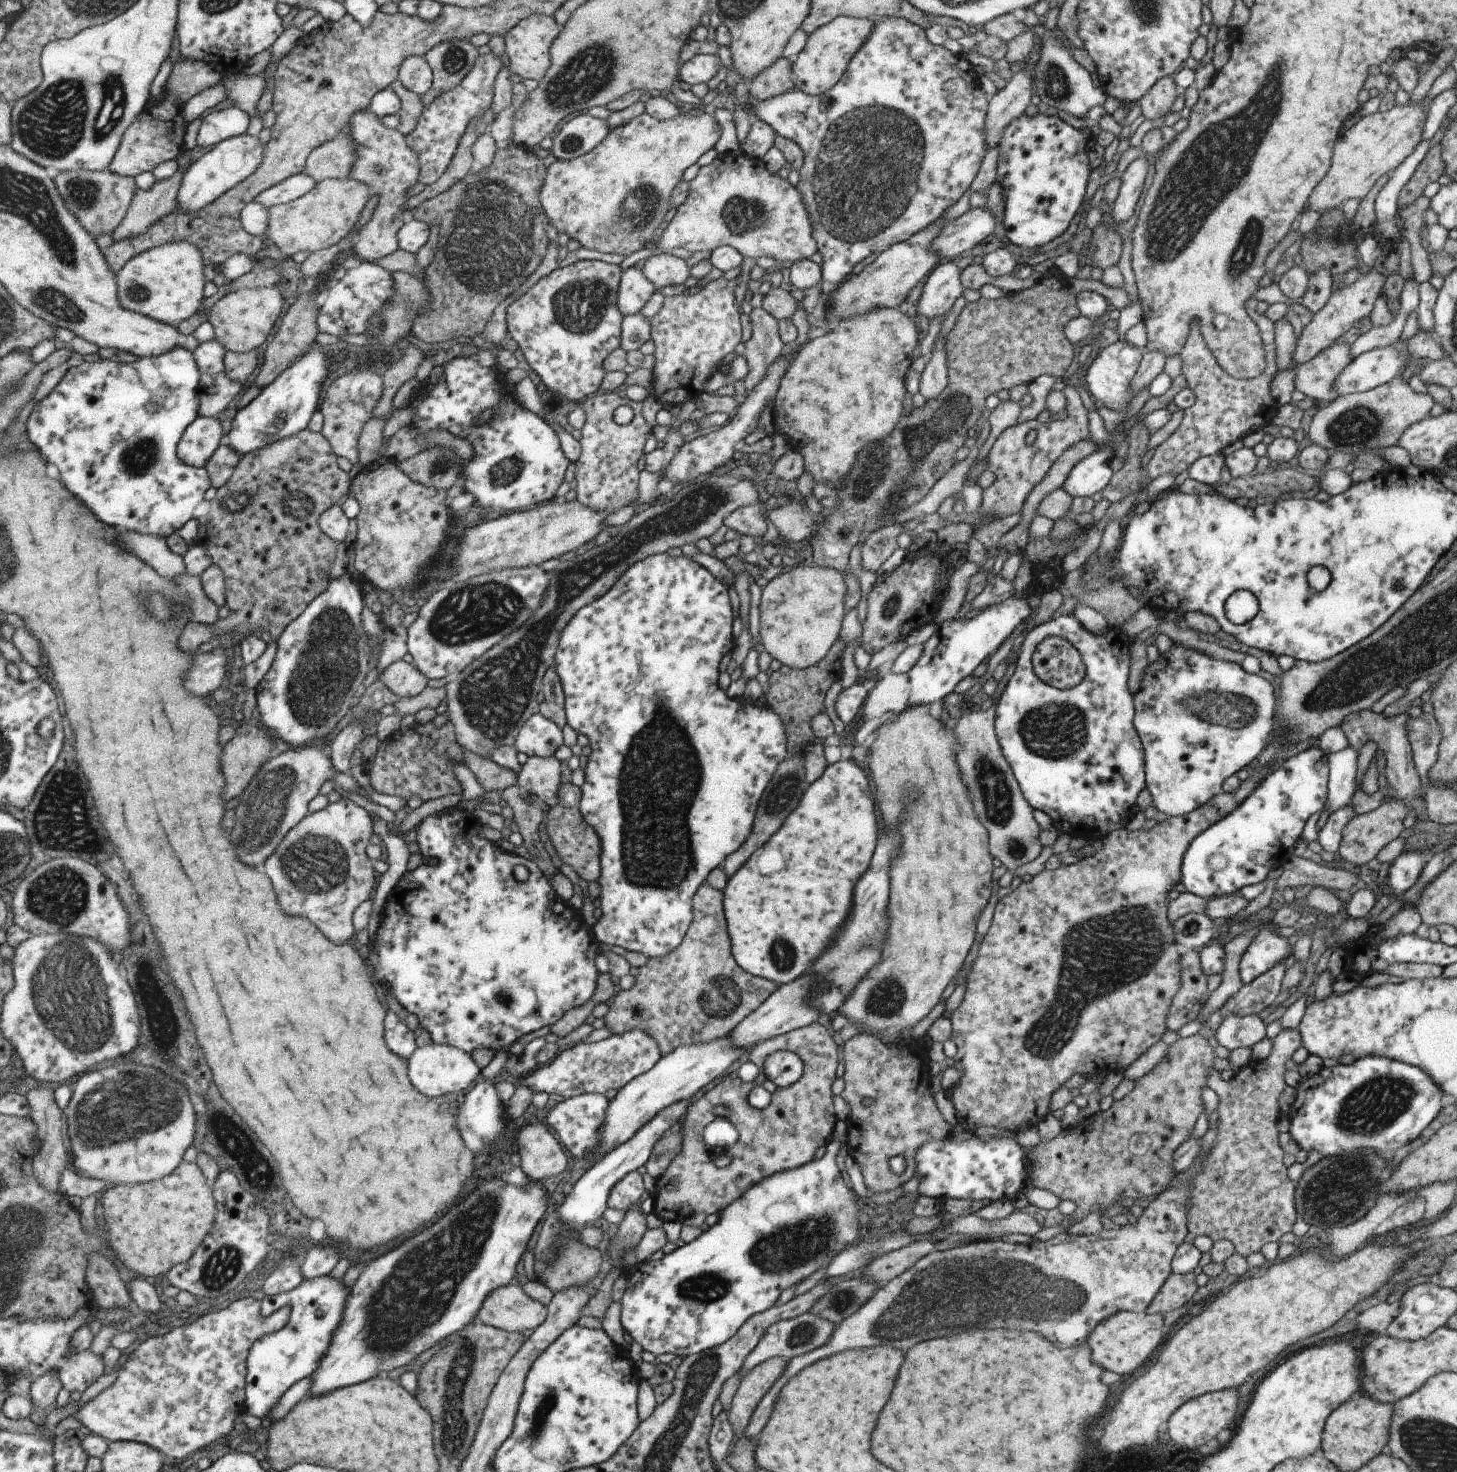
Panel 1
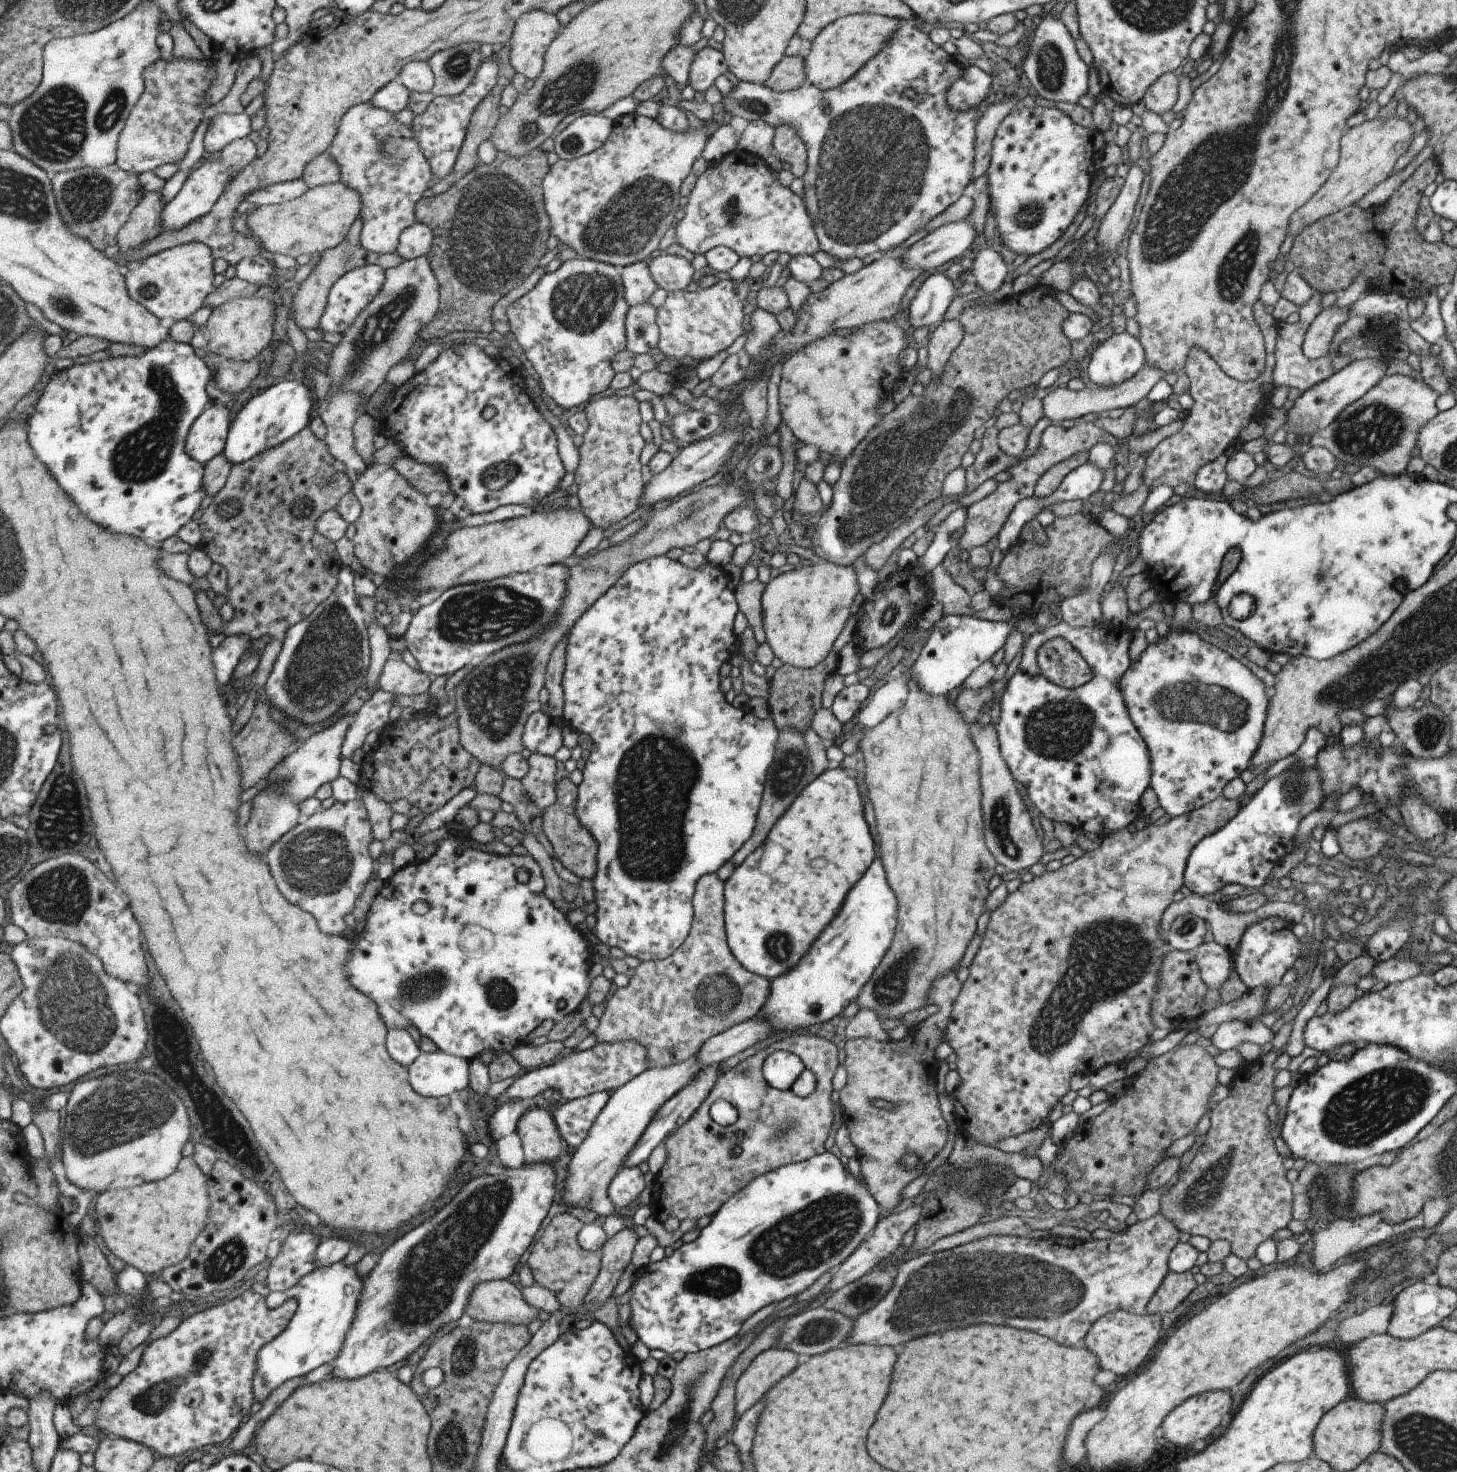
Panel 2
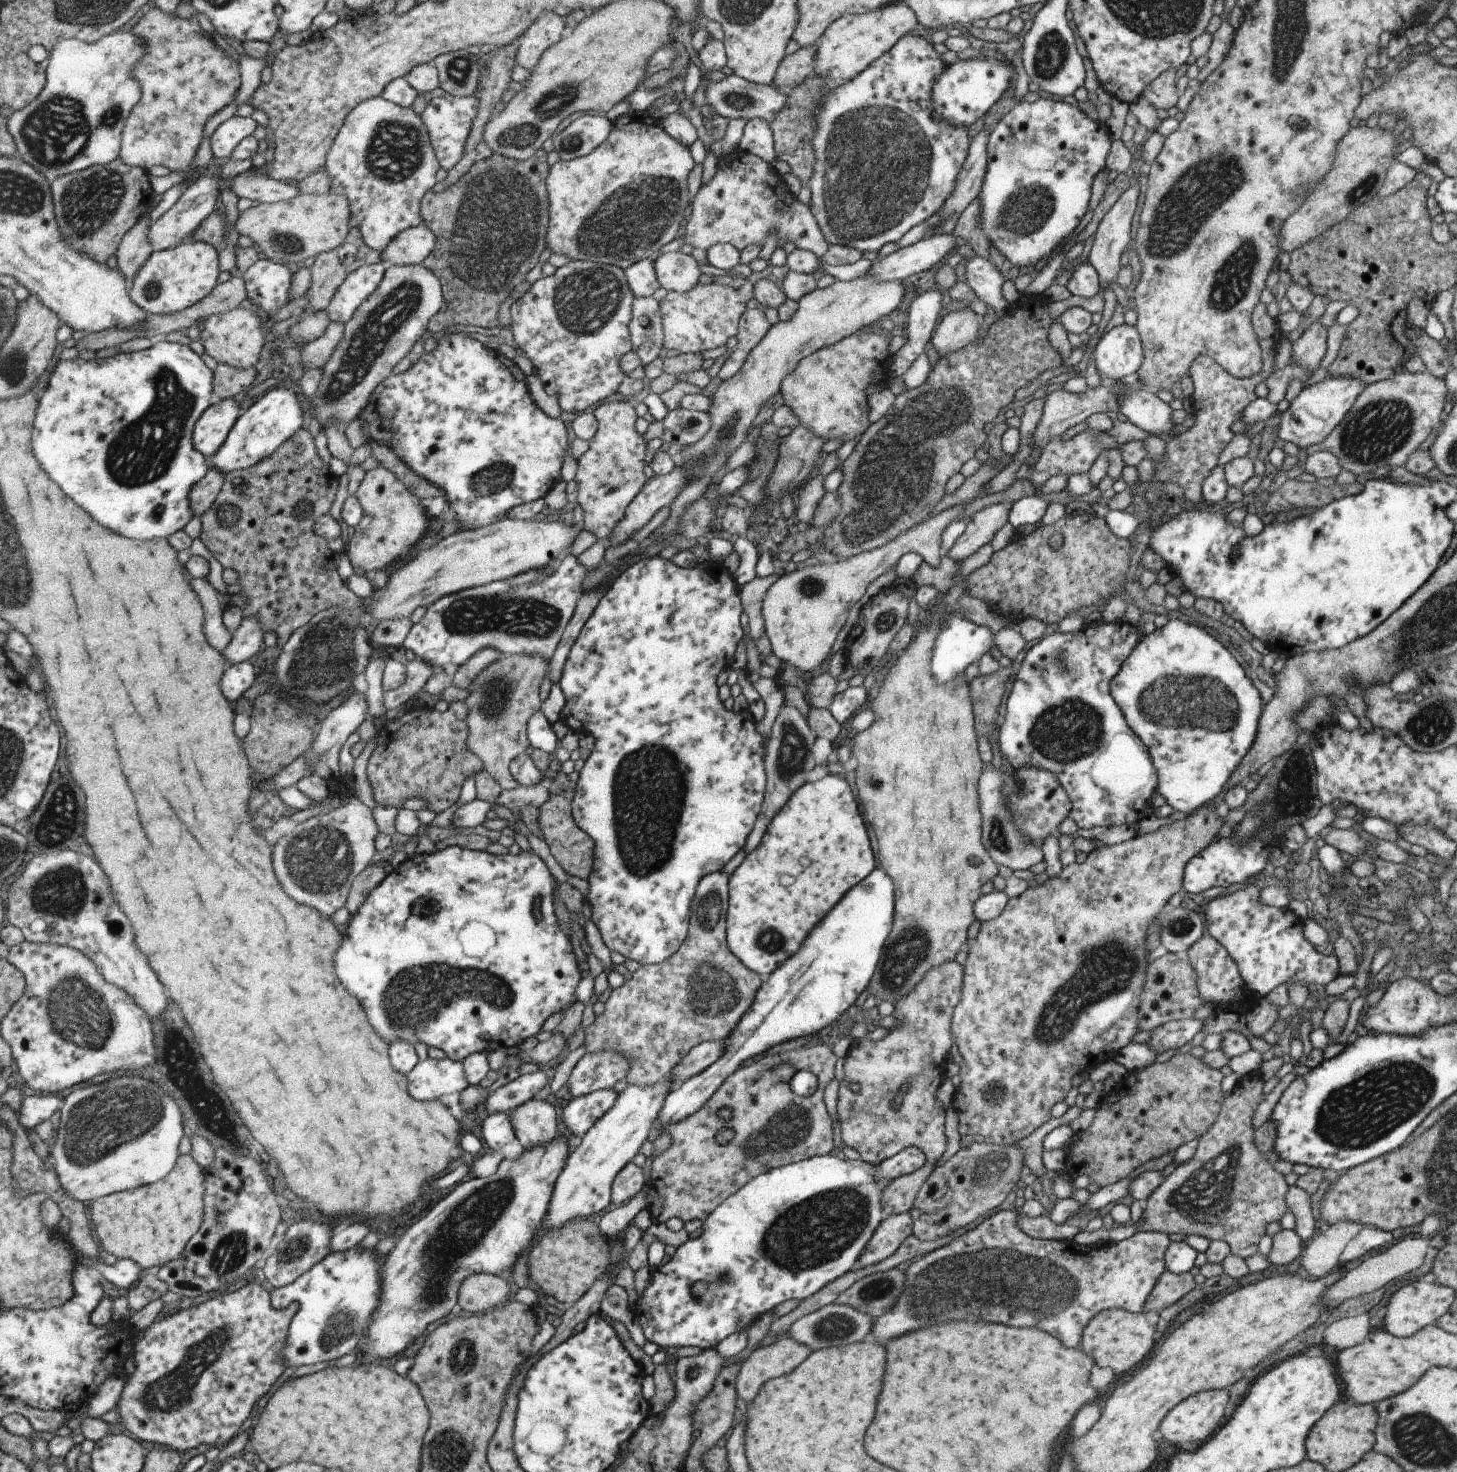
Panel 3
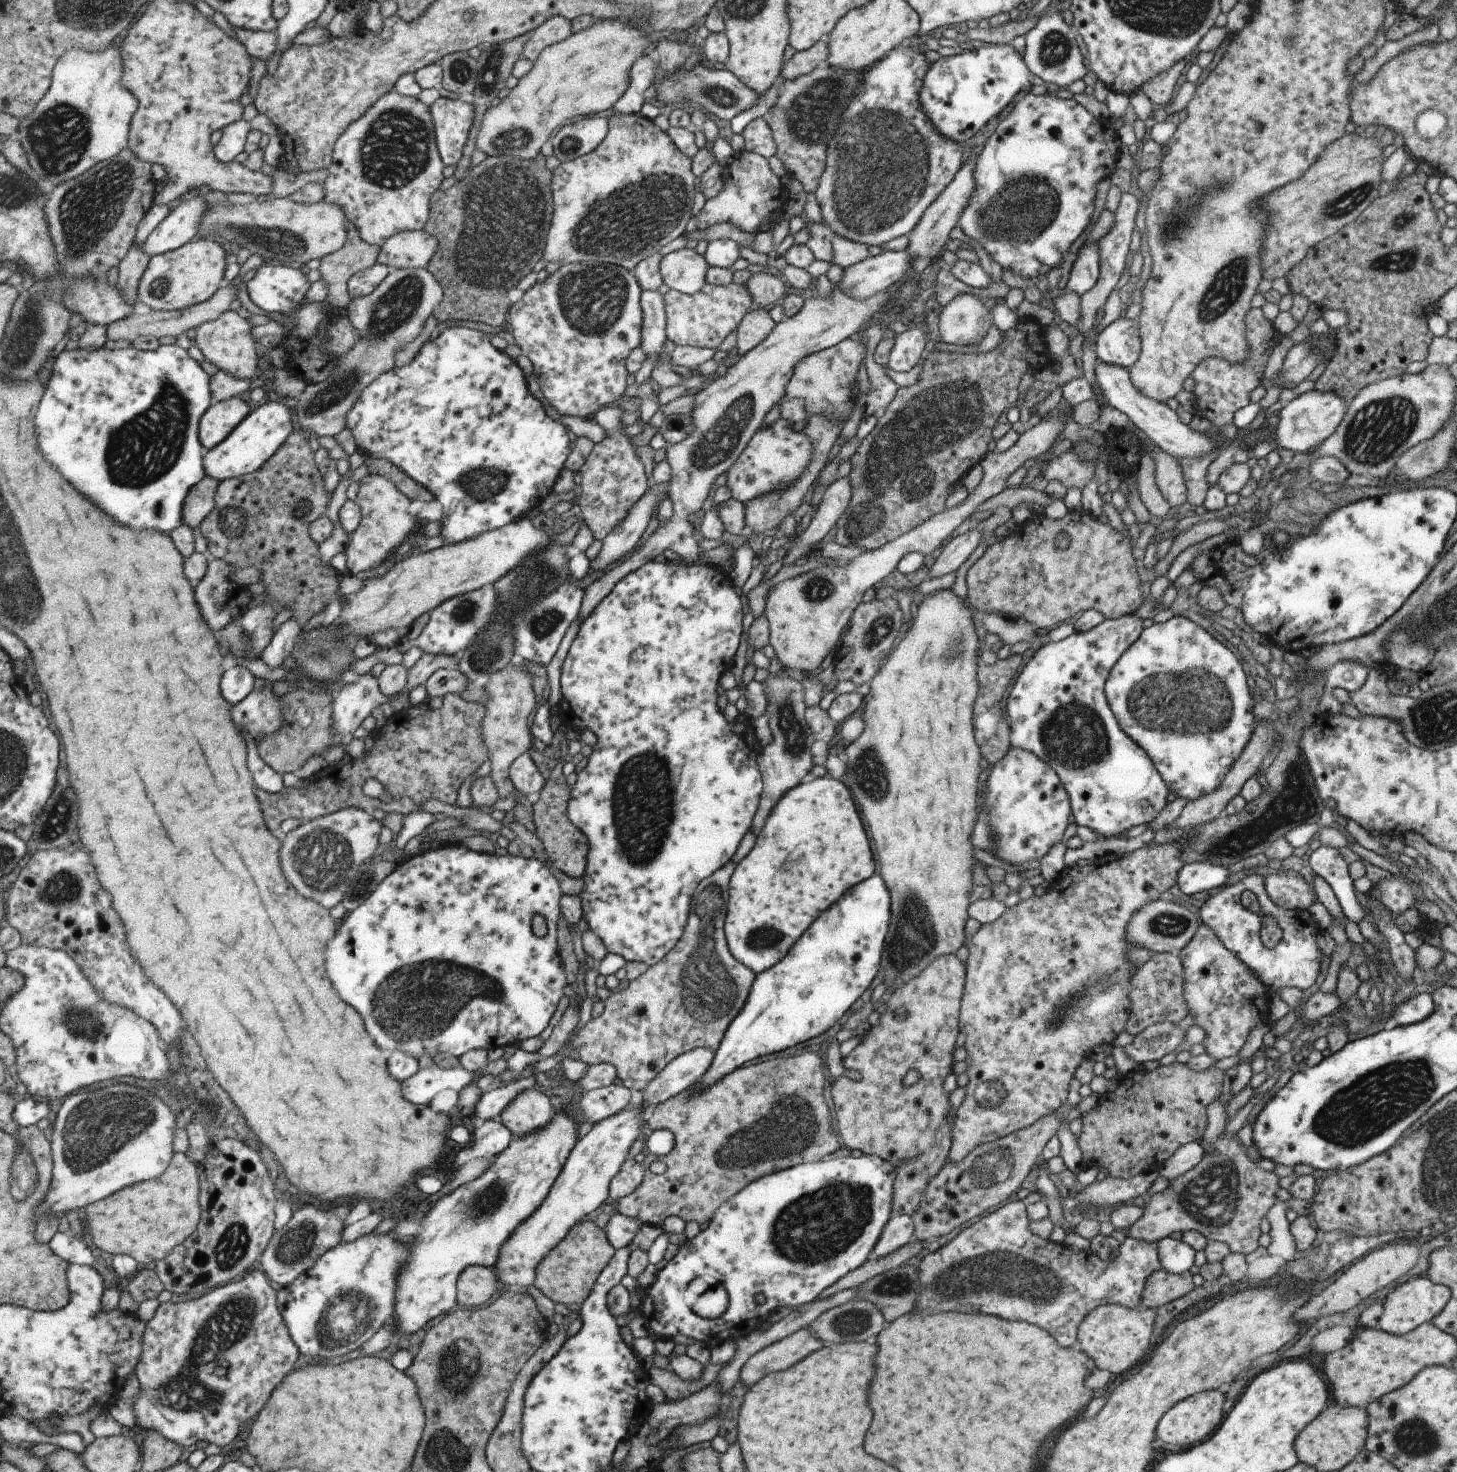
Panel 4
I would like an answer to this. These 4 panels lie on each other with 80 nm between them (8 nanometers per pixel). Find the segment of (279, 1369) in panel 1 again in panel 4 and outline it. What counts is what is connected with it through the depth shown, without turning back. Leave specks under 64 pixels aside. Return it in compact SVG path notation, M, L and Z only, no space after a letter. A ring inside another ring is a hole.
M393 1230L384 1234L368 1232L355 1240L341 1241L337 1247L330 1248L312 1269L284 1286L279 1291L278 1304L283 1310L293 1340L300 1346L301 1354L313 1359L335 1358L351 1354L369 1342L396 1312L398 1279L409 1257L410 1246L397 1241Z

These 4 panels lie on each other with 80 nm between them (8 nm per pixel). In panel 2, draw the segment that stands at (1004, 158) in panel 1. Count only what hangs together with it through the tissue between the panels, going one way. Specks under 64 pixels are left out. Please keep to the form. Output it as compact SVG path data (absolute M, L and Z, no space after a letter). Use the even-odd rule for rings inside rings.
M1016 107L998 124L986 170L988 209L1004 246L1015 255L1039 254L1073 222L1088 195L1105 148L1103 132L1073 123L1056 107Z

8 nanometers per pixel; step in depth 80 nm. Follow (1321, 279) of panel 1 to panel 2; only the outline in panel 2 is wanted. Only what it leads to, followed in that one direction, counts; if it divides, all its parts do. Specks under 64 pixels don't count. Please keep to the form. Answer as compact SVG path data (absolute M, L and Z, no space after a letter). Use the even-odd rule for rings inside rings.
M1313 292L1311 298L1298 308L1299 319L1296 323L1285 324L1281 322L1277 331L1276 343L1274 344L1274 367L1271 375L1271 384L1273 388L1275 387L1285 387L1285 388L1297 388L1303 392L1307 389L1312 389L1312 386L1315 386L1318 382L1321 382L1323 379L1326 379L1328 376L1331 376L1333 370L1330 368L1330 361L1335 356L1329 358L1329 356L1324 356L1319 358L1305 358L1301 352L1301 342L1303 336L1309 326L1313 321L1316 315L1322 311L1320 304L1320 297L1325 293Z

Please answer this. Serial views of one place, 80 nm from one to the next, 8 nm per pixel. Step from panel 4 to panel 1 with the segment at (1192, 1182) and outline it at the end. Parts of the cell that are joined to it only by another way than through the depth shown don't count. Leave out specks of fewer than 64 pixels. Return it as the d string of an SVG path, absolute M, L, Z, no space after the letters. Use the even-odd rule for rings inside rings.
M1297 1029L1281 1030L1273 1038L1271 1052L1265 1060L1248 1062L1237 1068L1228 1082L1221 1080L1216 1070L1207 1070L1205 1087L1214 1091L1218 1097L1217 1111L1214 1113L1218 1118L1217 1133L1206 1168L1191 1192L1191 1202L1187 1208L1187 1233L1207 1236L1212 1242L1229 1240L1234 1252L1243 1258L1259 1252L1265 1243L1278 1242L1278 1238L1290 1232L1292 1224L1297 1220L1293 1204L1295 1184L1286 1176L1286 1168L1282 1164L1284 1154L1278 1144L1276 1119L1280 1113L1277 1099L1286 1086L1283 1079L1284 1064L1299 1046L1302 1045Z

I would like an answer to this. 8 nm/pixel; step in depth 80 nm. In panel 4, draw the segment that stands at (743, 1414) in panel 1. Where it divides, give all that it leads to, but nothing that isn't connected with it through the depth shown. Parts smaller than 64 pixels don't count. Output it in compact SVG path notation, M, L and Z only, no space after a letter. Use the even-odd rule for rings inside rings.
M801 1327L750 1356L738 1372L739 1381L754 1385L762 1376L785 1370L823 1346L809 1327Z

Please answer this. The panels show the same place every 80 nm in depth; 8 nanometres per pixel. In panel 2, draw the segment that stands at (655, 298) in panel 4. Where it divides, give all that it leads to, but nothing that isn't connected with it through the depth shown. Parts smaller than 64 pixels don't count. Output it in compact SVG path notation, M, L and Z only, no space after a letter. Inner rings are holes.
M648 300L628 307L624 329L629 352L634 355L650 354L658 341L656 308Z

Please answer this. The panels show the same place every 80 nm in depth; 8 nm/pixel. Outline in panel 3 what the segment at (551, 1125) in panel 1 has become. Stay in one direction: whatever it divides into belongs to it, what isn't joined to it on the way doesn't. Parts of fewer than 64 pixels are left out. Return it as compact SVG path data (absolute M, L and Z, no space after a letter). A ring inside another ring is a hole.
M608 1088L571 1098L562 1112L566 1130L583 1138L595 1121L613 1106L617 1095L614 1089Z

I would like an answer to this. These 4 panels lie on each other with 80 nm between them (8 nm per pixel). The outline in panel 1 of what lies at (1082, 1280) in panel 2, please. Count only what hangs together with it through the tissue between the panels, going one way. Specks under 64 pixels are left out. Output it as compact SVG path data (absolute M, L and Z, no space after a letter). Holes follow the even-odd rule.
M1212 1142L1211 1147L1203 1152L1198 1162L1192 1166L1189 1164L1187 1168L1181 1170L1176 1182L1149 1202L1147 1208L1143 1209L1143 1214L1137 1218L1136 1224L1127 1224L1113 1230L1102 1229L1087 1236L1072 1236L1063 1232L1044 1243L1031 1242L1015 1245L1003 1240L995 1240L995 1242L967 1243L952 1249L933 1250L927 1253L889 1280L887 1284L879 1287L867 1302L838 1323L826 1344L790 1359L784 1373L759 1400L741 1437L756 1441L761 1428L767 1424L769 1416L773 1414L773 1408L776 1407L776 1394L789 1377L820 1358L844 1350L883 1344L889 1344L899 1350L907 1350L913 1344L927 1338L951 1336L953 1318L955 1318L955 1332L977 1330L977 1328L1025 1328L1025 1332L1041 1332L1041 1336L1049 1336L1049 1340L1053 1340L1053 1344L1057 1344L1059 1348L1069 1348L1069 1346L1077 1346L1079 1342L1085 1344L1093 1328L1117 1312L1145 1313L1147 1306L1167 1280L1168 1274L1172 1273L1171 1258L1187 1234L1187 1216L1189 1216L1187 1208L1191 1202L1191 1192L1201 1172L1206 1168L1206 1161L1214 1145L1215 1142Z

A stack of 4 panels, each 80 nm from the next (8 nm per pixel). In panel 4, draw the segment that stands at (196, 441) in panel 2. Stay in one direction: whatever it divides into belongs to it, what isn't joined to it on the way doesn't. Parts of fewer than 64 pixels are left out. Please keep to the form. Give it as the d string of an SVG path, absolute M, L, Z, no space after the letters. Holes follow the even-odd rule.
M239 396L215 403L200 422L200 439L206 451L215 449L253 412L247 398Z

